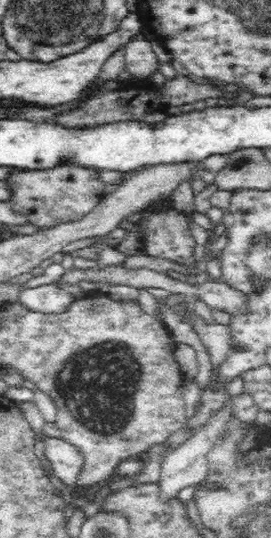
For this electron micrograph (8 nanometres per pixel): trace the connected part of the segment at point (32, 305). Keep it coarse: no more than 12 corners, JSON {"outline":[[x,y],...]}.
{"outline":[[48,284],[25,288],[16,302],[48,316],[66,311],[74,300]]}

